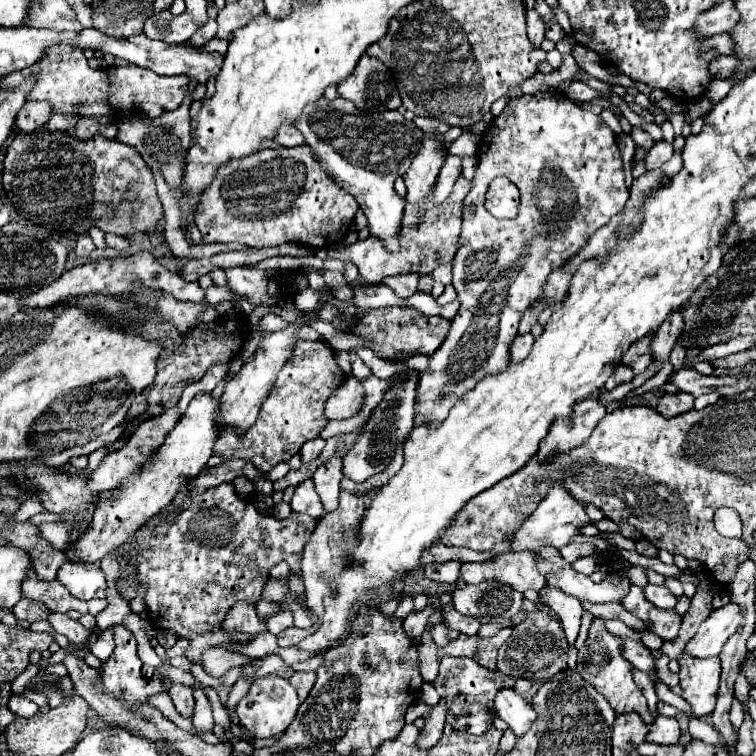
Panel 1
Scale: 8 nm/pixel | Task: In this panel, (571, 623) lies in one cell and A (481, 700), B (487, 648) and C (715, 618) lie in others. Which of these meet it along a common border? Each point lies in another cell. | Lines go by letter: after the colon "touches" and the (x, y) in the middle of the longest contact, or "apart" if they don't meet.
A: apart
B: apart
C: apart

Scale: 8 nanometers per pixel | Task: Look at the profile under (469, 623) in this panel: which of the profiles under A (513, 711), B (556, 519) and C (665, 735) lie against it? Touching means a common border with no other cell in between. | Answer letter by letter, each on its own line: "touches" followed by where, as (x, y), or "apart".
A: apart
B: apart
C: apart

